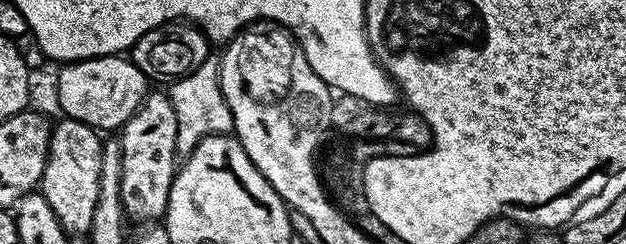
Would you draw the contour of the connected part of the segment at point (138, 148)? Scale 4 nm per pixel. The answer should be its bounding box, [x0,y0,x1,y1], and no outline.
[118,93,177,221]

